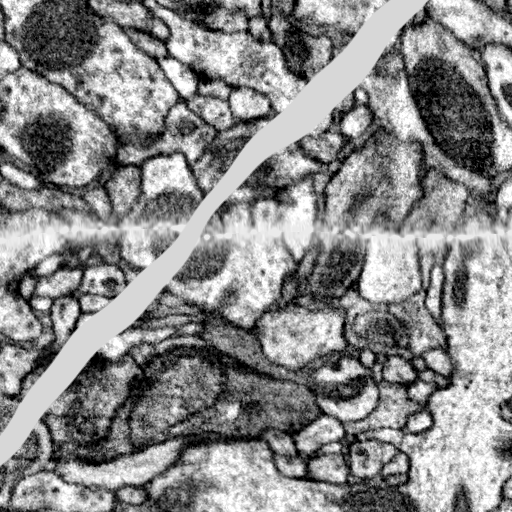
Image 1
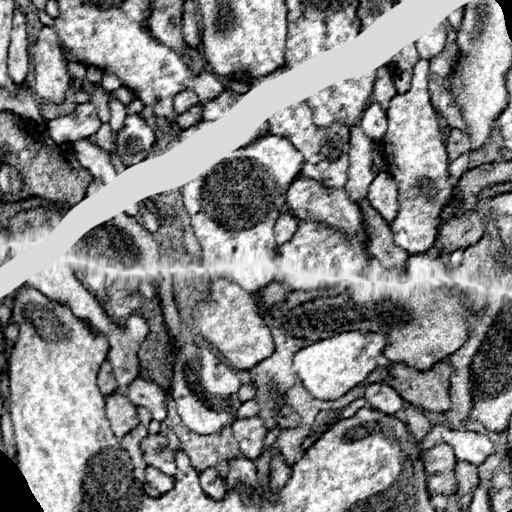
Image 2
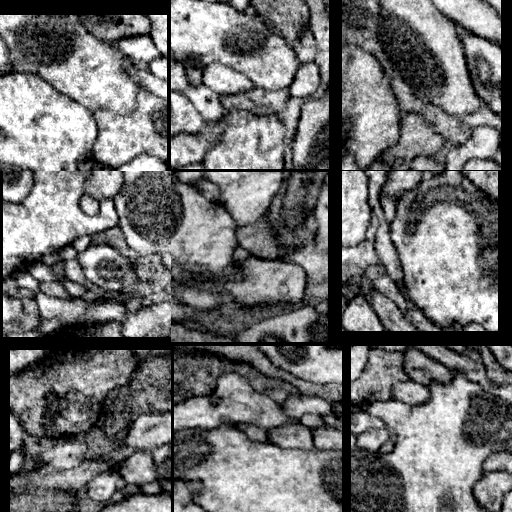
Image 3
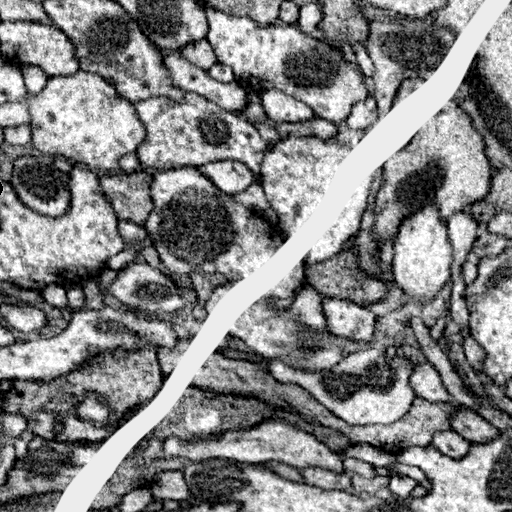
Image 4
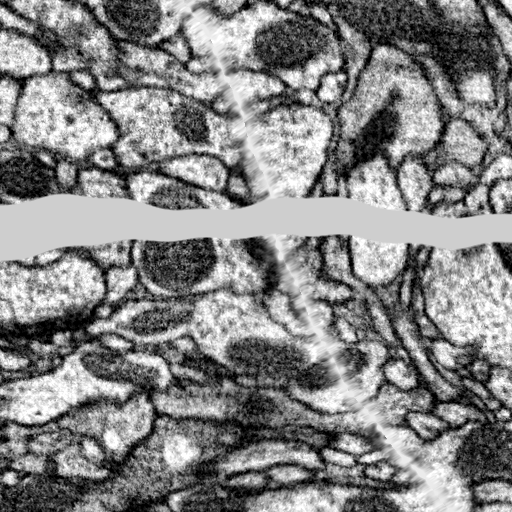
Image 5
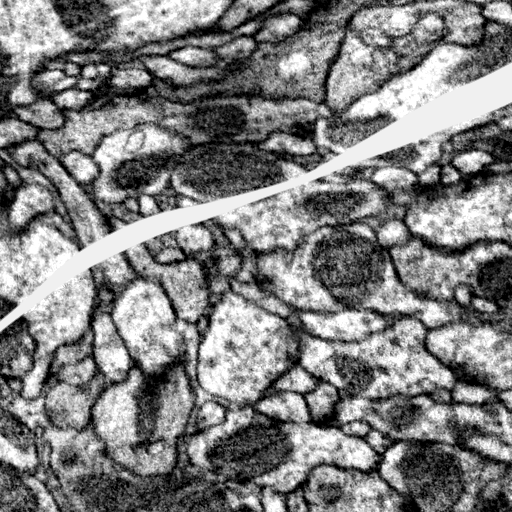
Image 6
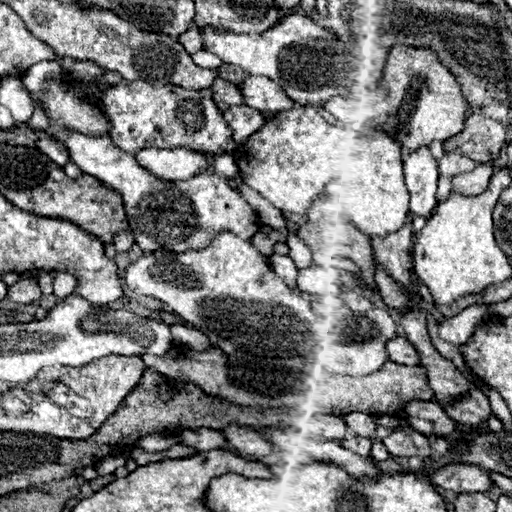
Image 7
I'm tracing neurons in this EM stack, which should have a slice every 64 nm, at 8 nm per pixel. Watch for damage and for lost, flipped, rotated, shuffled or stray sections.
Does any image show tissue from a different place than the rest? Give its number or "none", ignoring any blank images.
none

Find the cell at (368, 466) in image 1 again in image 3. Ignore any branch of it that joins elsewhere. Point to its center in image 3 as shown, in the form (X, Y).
(358, 423)

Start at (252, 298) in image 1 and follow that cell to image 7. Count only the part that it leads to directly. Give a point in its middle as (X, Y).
(177, 216)

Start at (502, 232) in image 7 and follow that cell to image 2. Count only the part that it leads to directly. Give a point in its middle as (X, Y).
(439, 461)

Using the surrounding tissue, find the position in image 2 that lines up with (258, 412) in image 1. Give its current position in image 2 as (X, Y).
(137, 331)

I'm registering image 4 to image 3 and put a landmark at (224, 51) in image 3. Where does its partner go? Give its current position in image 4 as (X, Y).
(286, 76)

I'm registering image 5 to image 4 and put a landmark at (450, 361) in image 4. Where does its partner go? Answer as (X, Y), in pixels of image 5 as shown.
(414, 353)

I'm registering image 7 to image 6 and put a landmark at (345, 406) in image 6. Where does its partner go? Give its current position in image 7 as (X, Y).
(210, 84)

